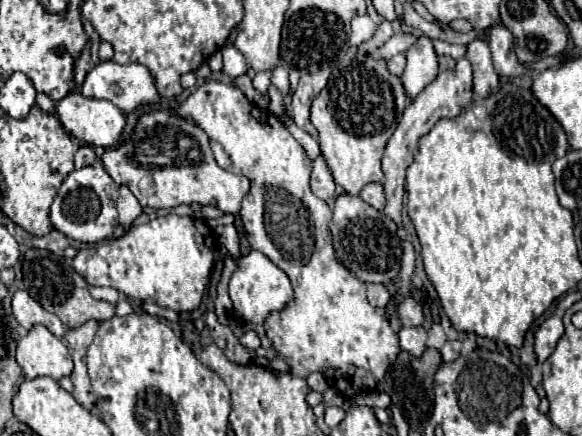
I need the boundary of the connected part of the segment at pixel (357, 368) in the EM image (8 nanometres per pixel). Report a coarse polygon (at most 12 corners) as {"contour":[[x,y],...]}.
{"contour":[[206,81],[178,113],[250,179],[252,249],[294,298],[264,323],[290,375],[346,397],[400,353],[334,257],[332,209],[280,119]]}

